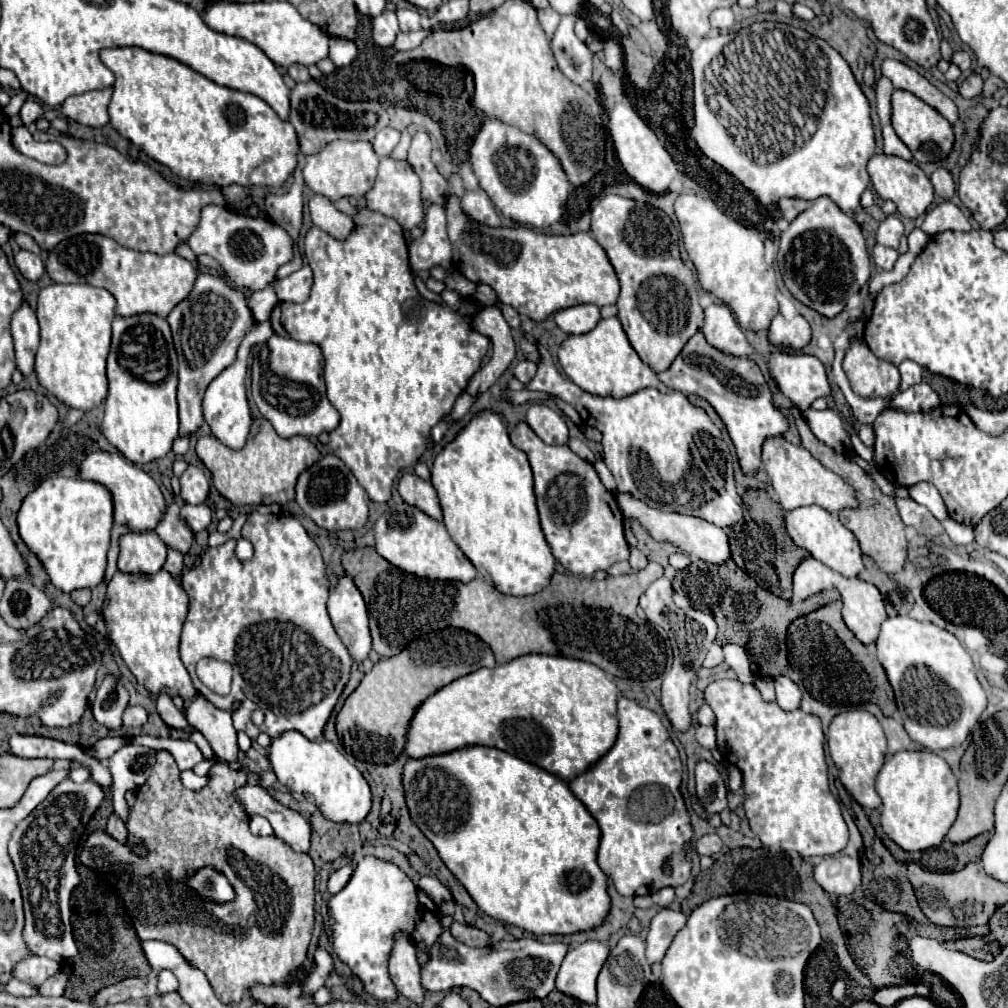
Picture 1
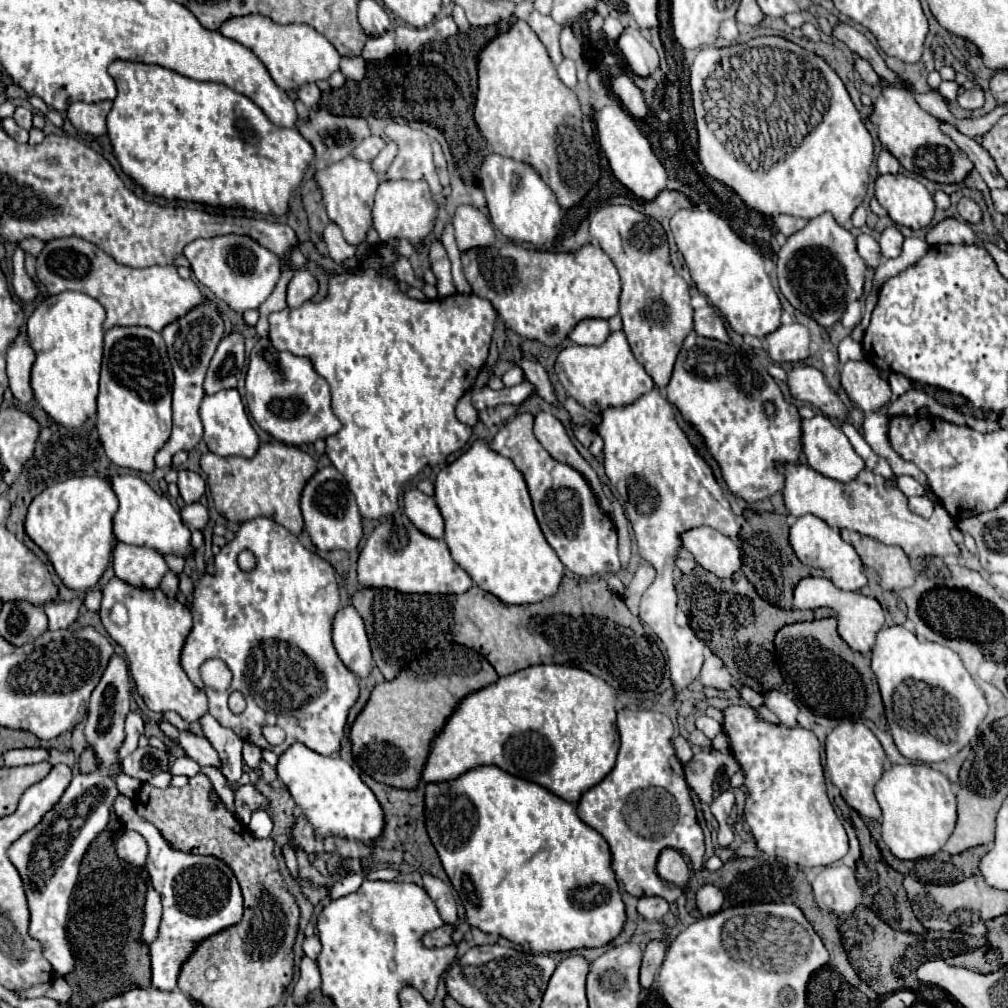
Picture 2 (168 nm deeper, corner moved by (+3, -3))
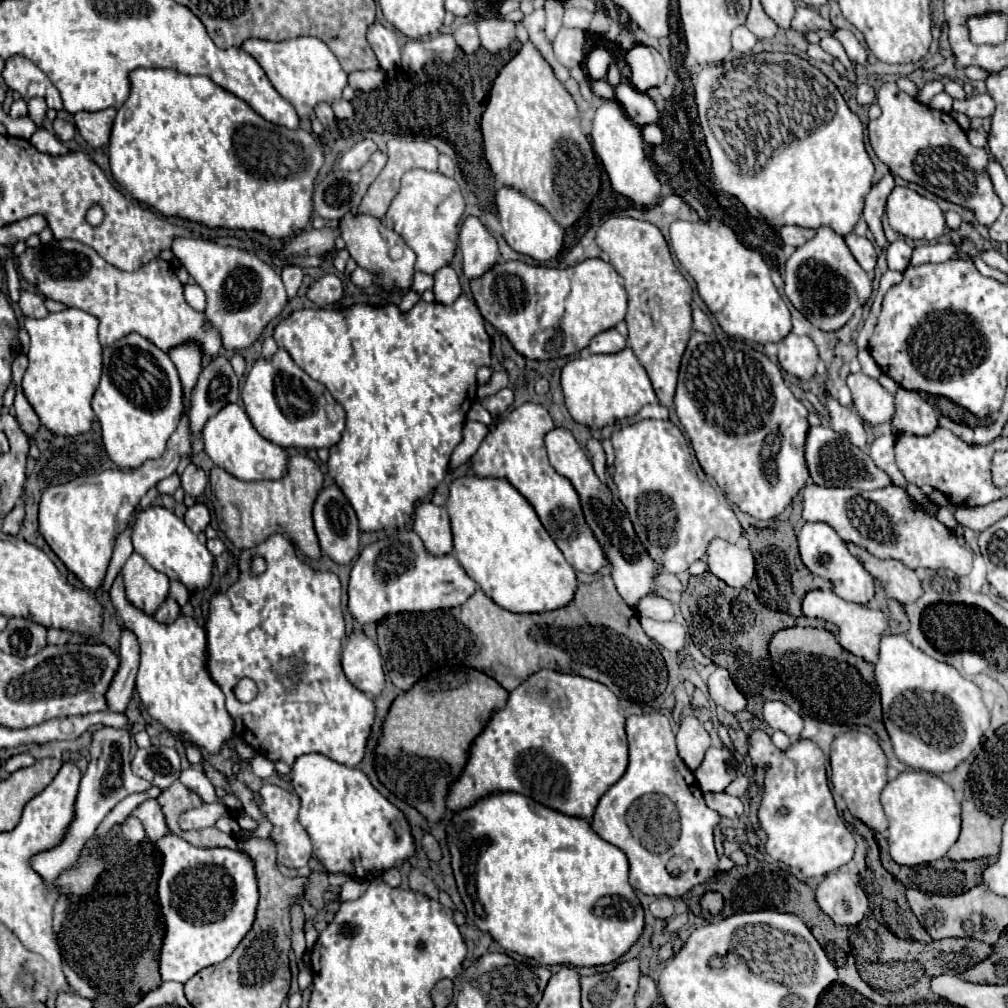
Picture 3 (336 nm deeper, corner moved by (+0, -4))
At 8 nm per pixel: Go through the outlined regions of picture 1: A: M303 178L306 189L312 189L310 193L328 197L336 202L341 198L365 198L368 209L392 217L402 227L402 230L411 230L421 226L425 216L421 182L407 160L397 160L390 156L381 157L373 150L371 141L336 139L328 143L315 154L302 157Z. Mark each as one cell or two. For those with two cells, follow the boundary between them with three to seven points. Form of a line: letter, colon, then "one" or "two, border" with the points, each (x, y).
A: two, border (381, 158), (378, 162), (374, 182), (364, 194), (365, 197)

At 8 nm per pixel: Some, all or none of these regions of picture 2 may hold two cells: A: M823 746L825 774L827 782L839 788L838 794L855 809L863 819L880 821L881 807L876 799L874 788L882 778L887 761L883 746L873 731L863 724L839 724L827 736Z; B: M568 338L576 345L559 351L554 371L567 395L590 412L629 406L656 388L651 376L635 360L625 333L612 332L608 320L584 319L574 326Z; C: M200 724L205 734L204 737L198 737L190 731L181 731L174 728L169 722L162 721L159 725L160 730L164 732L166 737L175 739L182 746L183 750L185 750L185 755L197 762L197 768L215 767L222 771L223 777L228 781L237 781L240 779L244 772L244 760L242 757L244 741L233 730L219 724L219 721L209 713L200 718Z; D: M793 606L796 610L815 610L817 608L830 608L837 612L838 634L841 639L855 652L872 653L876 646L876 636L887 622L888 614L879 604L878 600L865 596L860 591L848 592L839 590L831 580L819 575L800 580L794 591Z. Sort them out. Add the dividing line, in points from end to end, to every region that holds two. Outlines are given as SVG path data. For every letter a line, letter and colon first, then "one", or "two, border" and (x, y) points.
A: one
B: two, border (612, 332), (599, 345), (576, 345)
C: two, border (205, 736), (218, 755), (222, 770)
D: one

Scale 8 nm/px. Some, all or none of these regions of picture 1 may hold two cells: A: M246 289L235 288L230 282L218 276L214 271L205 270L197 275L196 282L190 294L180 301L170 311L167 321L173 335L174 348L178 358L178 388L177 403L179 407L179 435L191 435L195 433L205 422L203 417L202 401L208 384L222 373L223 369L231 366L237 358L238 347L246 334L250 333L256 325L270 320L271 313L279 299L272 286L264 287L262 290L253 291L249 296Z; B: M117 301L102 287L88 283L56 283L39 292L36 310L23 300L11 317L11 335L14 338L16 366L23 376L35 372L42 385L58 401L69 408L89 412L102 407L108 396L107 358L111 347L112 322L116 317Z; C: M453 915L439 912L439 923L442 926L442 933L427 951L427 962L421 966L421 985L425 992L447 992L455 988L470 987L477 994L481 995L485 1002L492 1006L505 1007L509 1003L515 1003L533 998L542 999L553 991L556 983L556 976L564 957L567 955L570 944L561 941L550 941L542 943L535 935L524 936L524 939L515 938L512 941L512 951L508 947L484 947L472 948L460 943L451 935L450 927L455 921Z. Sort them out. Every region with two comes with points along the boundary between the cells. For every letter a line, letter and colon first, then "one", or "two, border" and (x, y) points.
A: two, border (249, 296), (247, 304), (251, 310), (252, 317), (258, 323)
B: two, border (36, 310), (39, 340), (34, 356), (33, 368), (35, 371)
C: one

